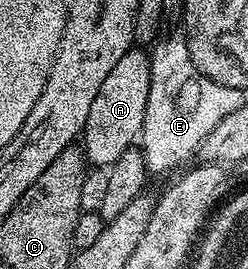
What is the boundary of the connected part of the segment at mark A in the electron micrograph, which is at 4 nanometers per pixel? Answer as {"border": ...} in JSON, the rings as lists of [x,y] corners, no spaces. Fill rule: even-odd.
{"border":[[[131,47],[111,67],[107,79],[99,87],[99,95],[91,103],[83,134],[85,160],[93,167],[108,167],[123,155],[123,151],[138,144],[143,127],[143,115],[147,111],[147,95],[151,91],[150,54],[141,47]]]}

